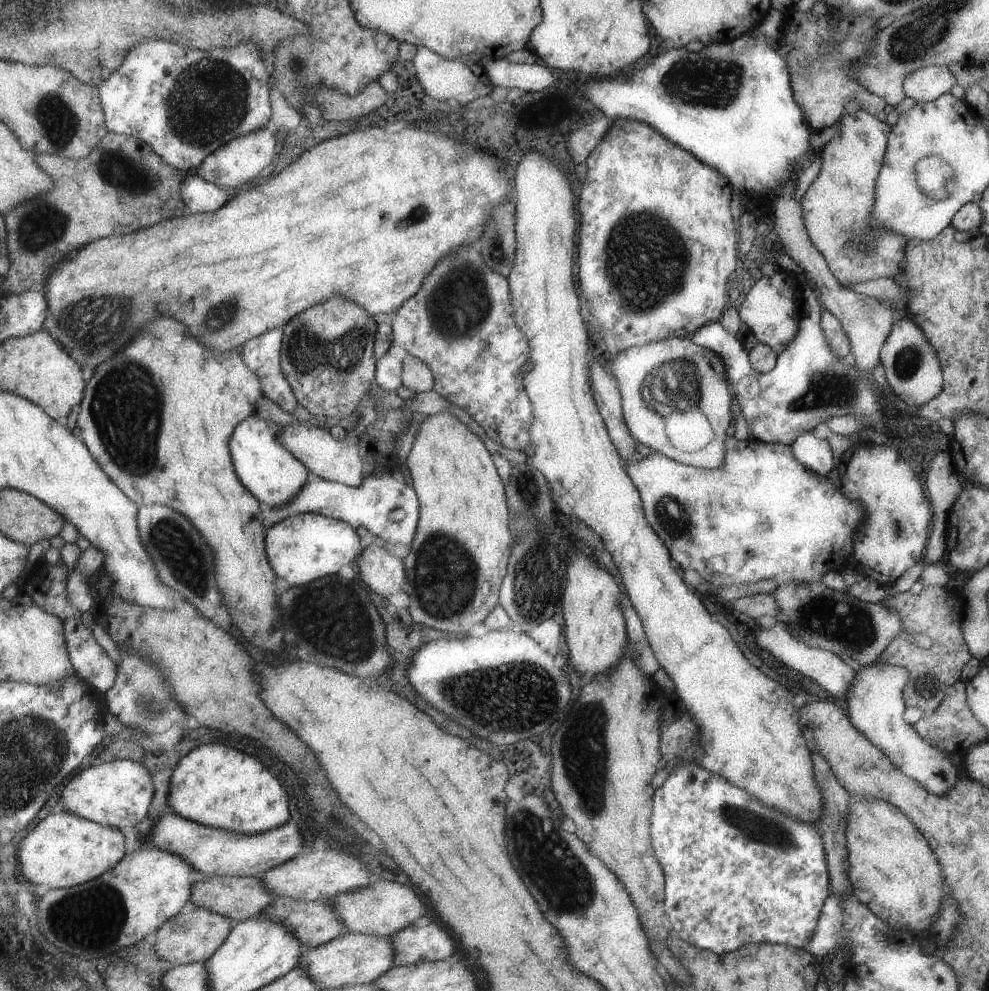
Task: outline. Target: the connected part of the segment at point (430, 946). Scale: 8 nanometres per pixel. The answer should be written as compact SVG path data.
M428 924L424 927L409 925L395 933L391 938L396 954L394 967L414 965L421 962L421 960L444 961L451 956L451 952L455 952L455 942L437 924Z

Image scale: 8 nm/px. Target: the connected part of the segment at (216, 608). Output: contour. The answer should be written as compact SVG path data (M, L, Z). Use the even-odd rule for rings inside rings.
M146 506L138 512L138 524L144 546L158 566L164 583L184 594L206 617L211 618L227 609L215 578L214 552L187 516L169 506Z

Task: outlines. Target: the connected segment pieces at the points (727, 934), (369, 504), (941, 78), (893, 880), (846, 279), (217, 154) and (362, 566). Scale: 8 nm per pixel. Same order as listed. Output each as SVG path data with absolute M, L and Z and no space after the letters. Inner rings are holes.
M693 761L679 763L675 768L671 767L663 784L654 790L653 816L650 818L650 837L653 843L654 854L663 867L666 877L666 900L664 909L667 918L671 922L672 929L678 937L702 951L726 957L726 954L747 947L749 944L771 943L802 949L814 932L823 901L829 894L827 886L830 884L829 867L826 865L826 855L822 844L821 833L813 824L802 823L794 818L769 808L758 799L753 798L746 790L727 782L723 777L711 774Z
M379 471L365 477L359 486L336 483L313 476L302 492L286 505L275 507L273 524L267 524L266 532L279 521L301 513L319 513L328 517L341 519L355 528L362 526L373 535L381 537L392 544L406 544L410 548L415 540L420 521L420 500L413 486L391 471Z
M929 65L906 74L902 88L905 97L924 103L947 93L953 84L956 84L955 76L946 67Z
M850 797L848 810L845 846L852 896L890 925L895 933L925 935L938 918L939 903L943 902L945 894L949 894L938 858L926 838L902 811L885 801Z
M858 107L852 113L843 112L835 124L838 125L837 134L821 147L818 154L821 157L819 174L800 198L808 237L824 257L835 278L844 287L852 287L857 283L881 277L899 280L903 270L906 238L888 231L887 226L880 225L874 215L876 179L885 158L889 126L885 121L877 120L874 115Z
M265 125L230 140L205 158L196 174L209 182L215 183L217 186L225 187L226 189L230 188L232 194L238 192L243 188L243 184L253 180L265 168L270 170L274 165L275 154L277 154L275 151L277 150L275 131L276 129L272 125Z
M372 542L357 558L362 580L375 593L386 597L403 591L408 574L403 559L396 558L379 542Z

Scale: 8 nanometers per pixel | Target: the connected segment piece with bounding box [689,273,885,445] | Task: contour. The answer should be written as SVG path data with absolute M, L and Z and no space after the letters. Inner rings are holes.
M803 273L796 275L796 279L803 283L797 332L784 348L776 353L775 366L766 373L758 373L750 367L747 350L737 340L736 335L728 333L719 324L718 320L700 326L700 329L690 334L689 340L698 347L715 352L722 358L727 370L727 376L730 378L733 386L735 400L737 400L741 414L747 421L749 438L751 439L758 439L764 443L791 445L803 433L813 430L819 422L825 422L833 418L833 416L847 416L847 414L857 420L863 420L867 424L867 428L871 427L875 431L885 434L885 432L881 432L881 428L885 426L883 424L885 418L881 414L881 406L877 404L873 392L863 388L863 380L857 374L855 366L843 363L841 359L838 359L832 353L830 346L827 344L827 338L824 337L824 332L820 325L823 307L818 300L817 294L807 284L806 276Z

